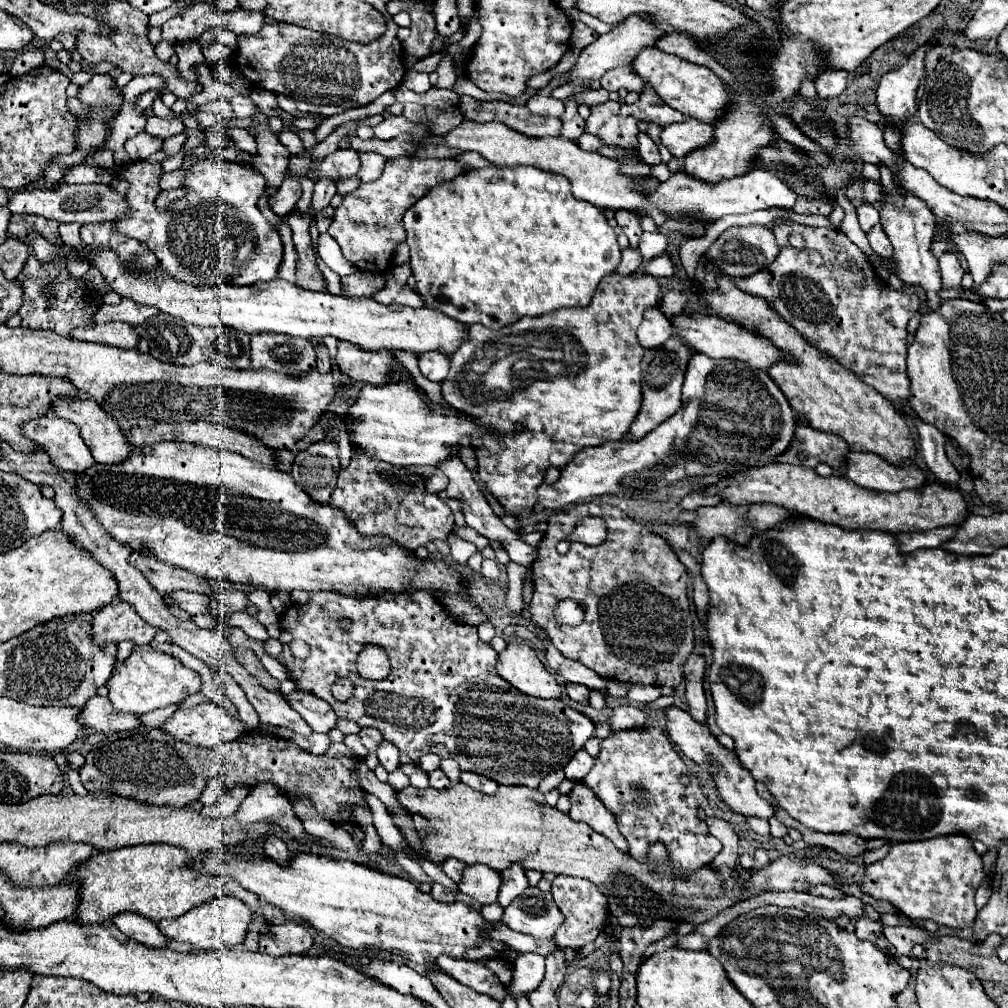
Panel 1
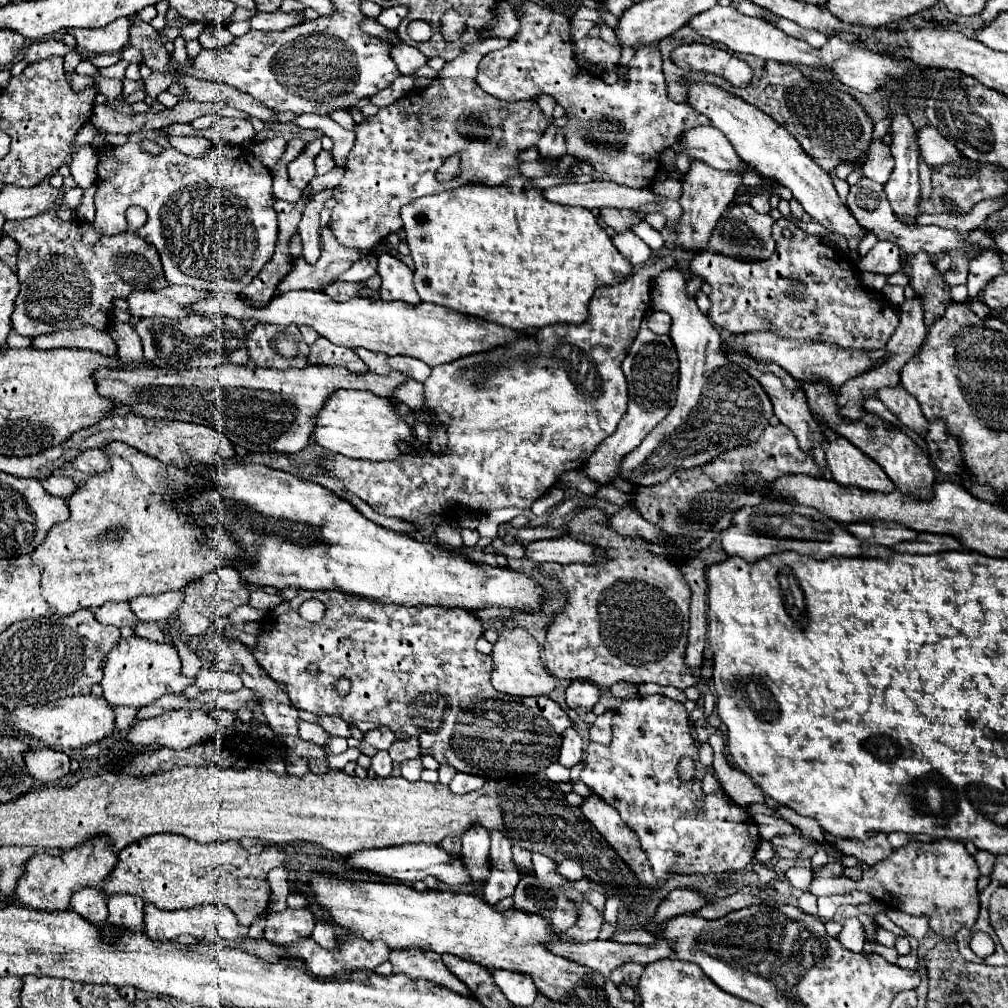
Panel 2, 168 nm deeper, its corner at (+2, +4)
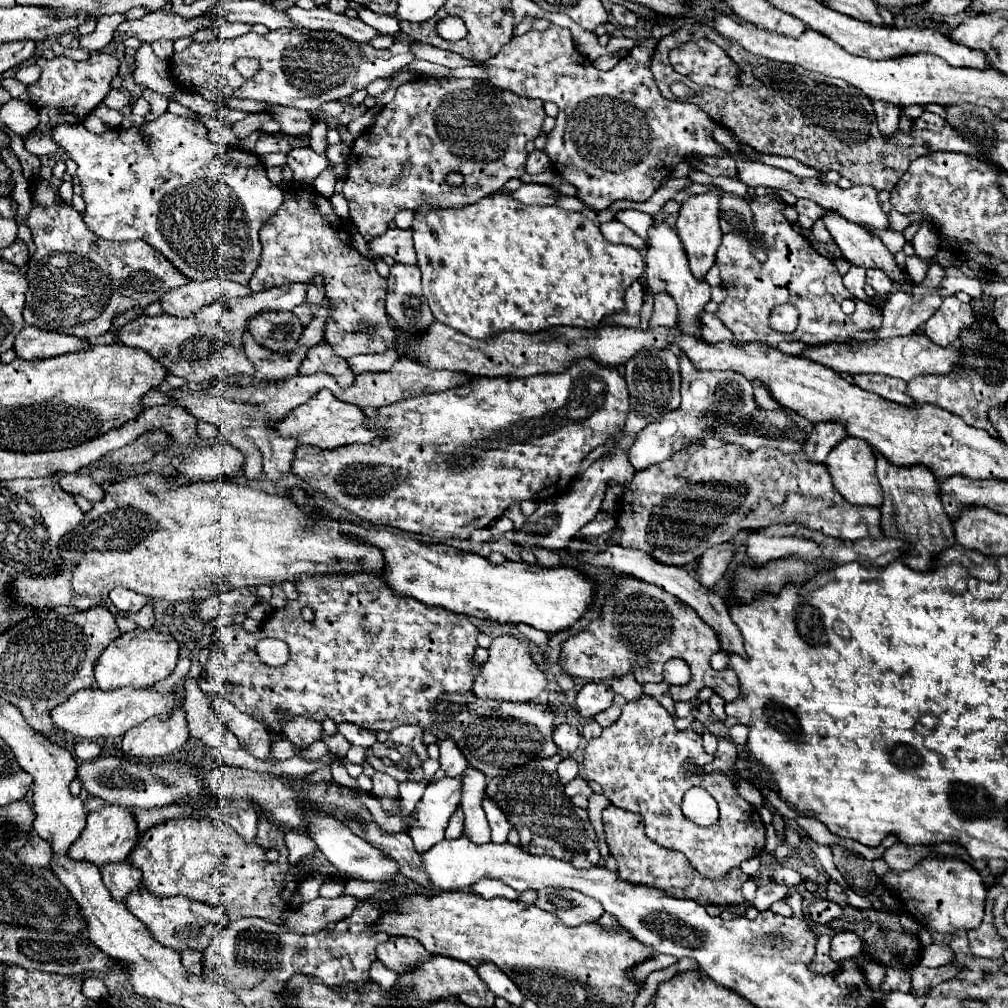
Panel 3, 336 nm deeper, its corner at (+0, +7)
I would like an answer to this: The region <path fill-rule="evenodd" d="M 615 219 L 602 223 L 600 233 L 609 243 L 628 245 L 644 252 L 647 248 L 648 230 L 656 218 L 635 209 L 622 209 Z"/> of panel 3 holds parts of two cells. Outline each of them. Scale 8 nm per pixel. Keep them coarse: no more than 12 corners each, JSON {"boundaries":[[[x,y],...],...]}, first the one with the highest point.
{"boundaries":[[[622,209],[615,220],[647,240],[656,219],[635,209]],[[618,220],[602,223],[600,233],[609,243],[641,252],[647,240]]]}

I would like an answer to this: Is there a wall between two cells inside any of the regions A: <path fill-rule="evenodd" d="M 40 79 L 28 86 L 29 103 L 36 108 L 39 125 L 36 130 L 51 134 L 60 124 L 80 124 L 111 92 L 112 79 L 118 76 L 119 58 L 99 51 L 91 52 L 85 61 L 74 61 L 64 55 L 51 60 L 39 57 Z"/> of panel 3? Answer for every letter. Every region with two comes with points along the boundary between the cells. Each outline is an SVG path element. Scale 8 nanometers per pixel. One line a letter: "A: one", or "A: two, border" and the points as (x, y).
A: one

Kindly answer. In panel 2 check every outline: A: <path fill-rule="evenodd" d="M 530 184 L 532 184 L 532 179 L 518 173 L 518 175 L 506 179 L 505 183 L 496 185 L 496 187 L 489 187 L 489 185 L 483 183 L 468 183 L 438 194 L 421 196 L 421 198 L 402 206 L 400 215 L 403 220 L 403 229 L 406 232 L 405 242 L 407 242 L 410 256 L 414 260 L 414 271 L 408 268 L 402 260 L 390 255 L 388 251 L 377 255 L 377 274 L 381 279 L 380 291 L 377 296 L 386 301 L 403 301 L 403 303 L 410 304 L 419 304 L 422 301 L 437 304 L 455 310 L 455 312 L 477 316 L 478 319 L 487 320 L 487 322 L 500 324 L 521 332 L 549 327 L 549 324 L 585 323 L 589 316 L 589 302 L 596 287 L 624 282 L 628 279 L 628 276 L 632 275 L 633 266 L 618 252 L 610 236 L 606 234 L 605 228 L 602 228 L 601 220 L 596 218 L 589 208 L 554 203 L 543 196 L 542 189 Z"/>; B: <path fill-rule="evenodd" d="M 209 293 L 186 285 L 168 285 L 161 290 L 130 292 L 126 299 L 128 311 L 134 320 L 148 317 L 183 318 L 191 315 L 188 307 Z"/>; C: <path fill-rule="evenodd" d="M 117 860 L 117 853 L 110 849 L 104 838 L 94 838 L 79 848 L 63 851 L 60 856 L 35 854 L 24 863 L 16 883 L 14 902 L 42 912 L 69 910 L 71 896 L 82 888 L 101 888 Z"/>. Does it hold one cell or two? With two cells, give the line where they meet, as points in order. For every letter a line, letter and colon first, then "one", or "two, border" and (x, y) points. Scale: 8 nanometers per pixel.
A: two, border (413, 271), (412, 283), (420, 301)
B: one
C: one

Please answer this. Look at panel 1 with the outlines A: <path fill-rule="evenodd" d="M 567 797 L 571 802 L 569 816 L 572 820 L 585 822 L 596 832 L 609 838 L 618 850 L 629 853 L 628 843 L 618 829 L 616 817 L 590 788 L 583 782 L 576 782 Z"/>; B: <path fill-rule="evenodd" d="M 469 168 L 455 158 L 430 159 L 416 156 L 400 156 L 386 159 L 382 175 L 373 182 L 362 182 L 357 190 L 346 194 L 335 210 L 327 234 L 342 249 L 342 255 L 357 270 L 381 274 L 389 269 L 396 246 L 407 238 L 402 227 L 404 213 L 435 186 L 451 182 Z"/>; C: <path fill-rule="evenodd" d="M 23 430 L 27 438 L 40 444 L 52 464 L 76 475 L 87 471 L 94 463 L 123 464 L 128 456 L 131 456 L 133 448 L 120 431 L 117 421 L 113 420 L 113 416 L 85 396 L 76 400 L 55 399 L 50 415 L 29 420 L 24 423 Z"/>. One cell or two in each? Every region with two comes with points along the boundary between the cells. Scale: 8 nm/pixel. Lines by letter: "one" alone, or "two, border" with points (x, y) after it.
A: one
B: one
C: two, border (51, 414), (69, 419), (76, 426), (81, 439), (95, 462)

